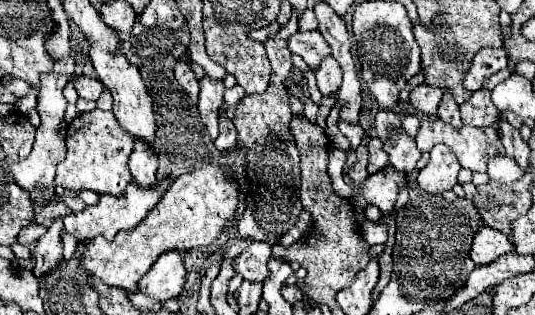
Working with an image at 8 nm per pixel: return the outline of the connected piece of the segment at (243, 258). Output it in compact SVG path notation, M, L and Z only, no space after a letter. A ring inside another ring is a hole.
M250 242L250 246L234 258L234 270L250 282L262 282L268 276L268 258L272 256L270 244L266 242Z

